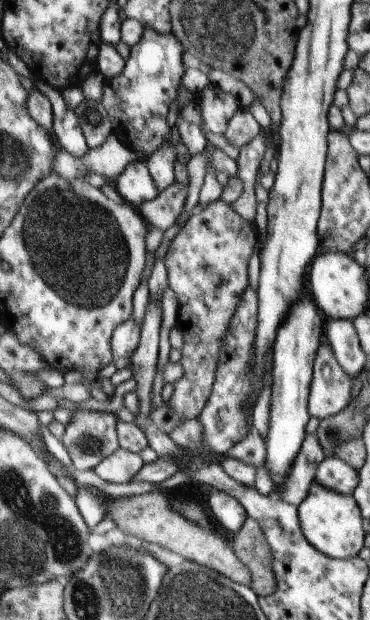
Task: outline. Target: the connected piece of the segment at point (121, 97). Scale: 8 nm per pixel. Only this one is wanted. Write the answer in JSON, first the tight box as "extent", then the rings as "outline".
{"extent":[101,27,184,158],"outline":[[[145,27],[135,46],[130,48],[122,71],[105,81],[101,104],[112,126],[112,133],[129,150],[143,152],[145,158],[163,143],[172,142],[173,128],[167,124],[169,104],[176,98],[184,73],[181,43],[169,32],[161,34]]]}

